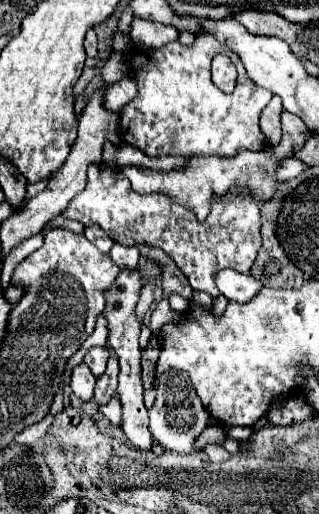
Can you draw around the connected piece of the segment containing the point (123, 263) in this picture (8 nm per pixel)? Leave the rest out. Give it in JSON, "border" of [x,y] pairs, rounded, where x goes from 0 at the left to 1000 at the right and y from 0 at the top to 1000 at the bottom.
{"border":[[[364,473],[364,484],[345,488],[345,500],[376,521],[426,523],[433,521],[433,508],[439,508],[439,488],[433,488],[433,481],[389,481],[389,477]]]}

